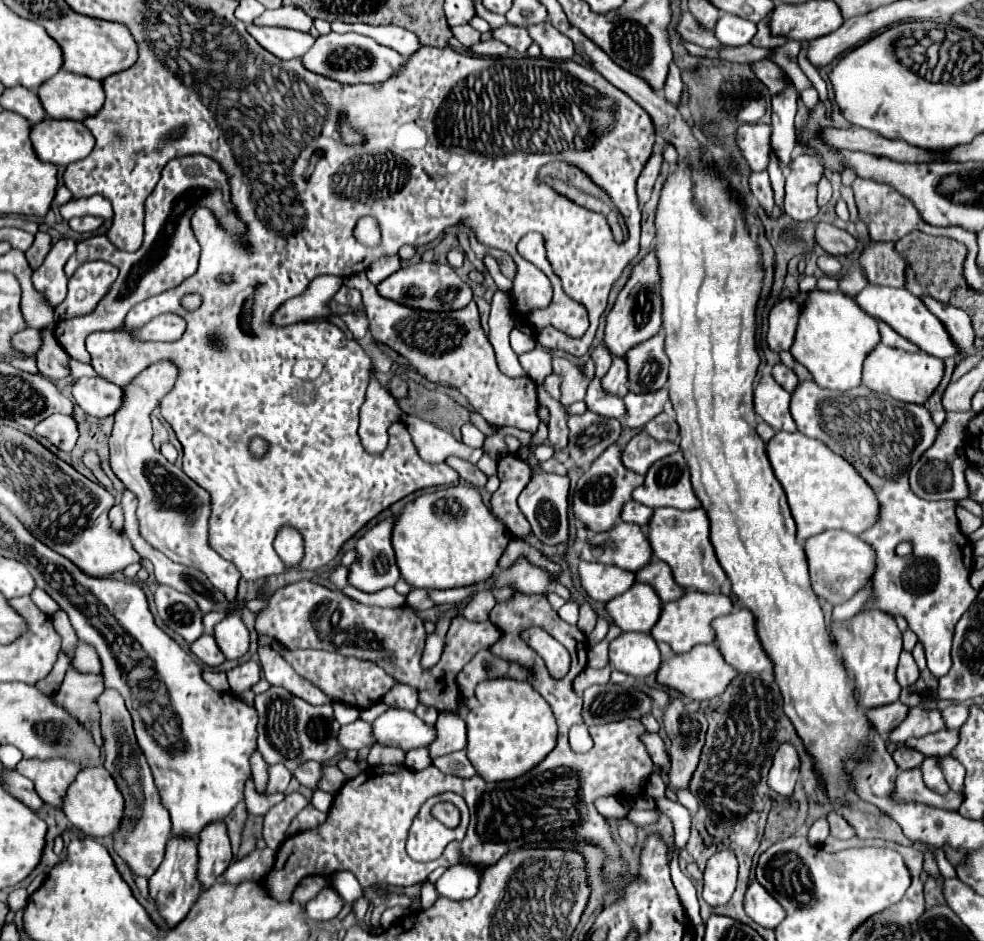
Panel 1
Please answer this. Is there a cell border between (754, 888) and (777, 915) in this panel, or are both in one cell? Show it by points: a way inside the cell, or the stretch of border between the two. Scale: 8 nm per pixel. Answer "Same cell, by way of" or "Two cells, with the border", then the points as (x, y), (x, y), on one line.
Same cell, by way of (761, 903)

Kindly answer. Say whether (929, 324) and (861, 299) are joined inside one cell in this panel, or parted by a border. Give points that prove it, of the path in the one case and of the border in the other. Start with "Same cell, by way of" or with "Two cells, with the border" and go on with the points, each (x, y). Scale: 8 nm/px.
Same cell, by way of (929, 319), (922, 316), (894, 316), (880, 305)

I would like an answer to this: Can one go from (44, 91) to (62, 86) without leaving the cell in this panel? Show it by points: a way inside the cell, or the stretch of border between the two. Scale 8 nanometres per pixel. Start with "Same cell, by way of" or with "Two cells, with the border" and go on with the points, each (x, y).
Same cell, by way of (53, 89)

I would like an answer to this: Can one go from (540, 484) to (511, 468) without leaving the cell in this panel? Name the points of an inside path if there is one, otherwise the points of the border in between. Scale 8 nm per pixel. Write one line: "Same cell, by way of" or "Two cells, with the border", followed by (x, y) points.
Two cells, with the border (528, 464), (532, 471), (532, 479), (520, 494), (518, 504), (530, 523), (531, 532)

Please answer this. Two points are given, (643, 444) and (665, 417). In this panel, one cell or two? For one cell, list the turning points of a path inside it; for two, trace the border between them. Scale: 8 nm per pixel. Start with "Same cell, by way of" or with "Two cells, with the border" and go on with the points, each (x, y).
Two cells, with the border (643, 429), (650, 436), (653, 436), (657, 441), (662, 441), (663, 443), (679, 443)

